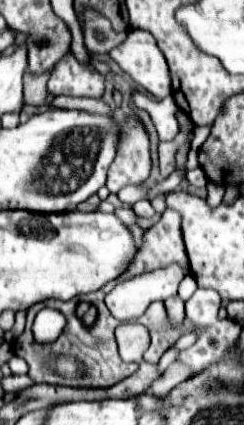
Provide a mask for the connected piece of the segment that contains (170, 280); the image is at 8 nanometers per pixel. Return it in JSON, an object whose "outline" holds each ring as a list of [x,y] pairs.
{"outline":[[[168,265],[122,281],[106,295],[106,305],[118,321],[136,321],[150,303],[174,297],[184,275],[180,265]]]}

